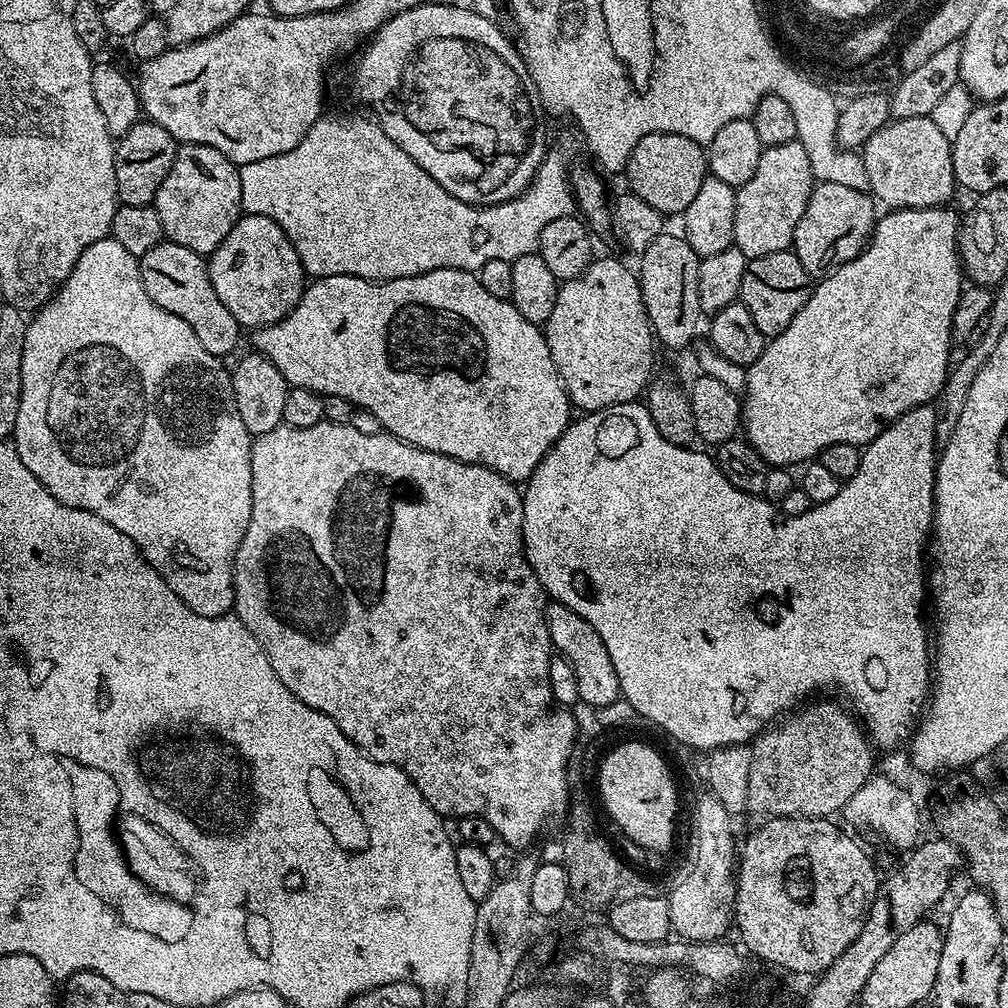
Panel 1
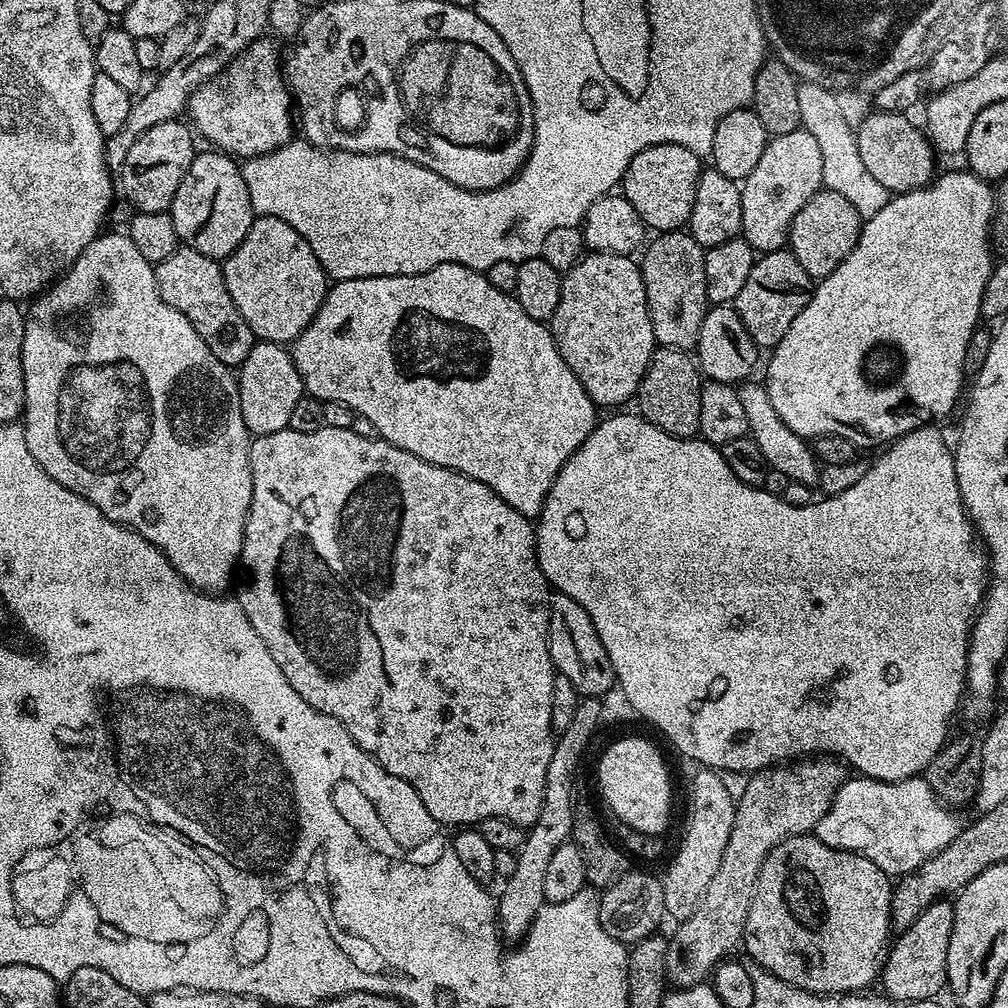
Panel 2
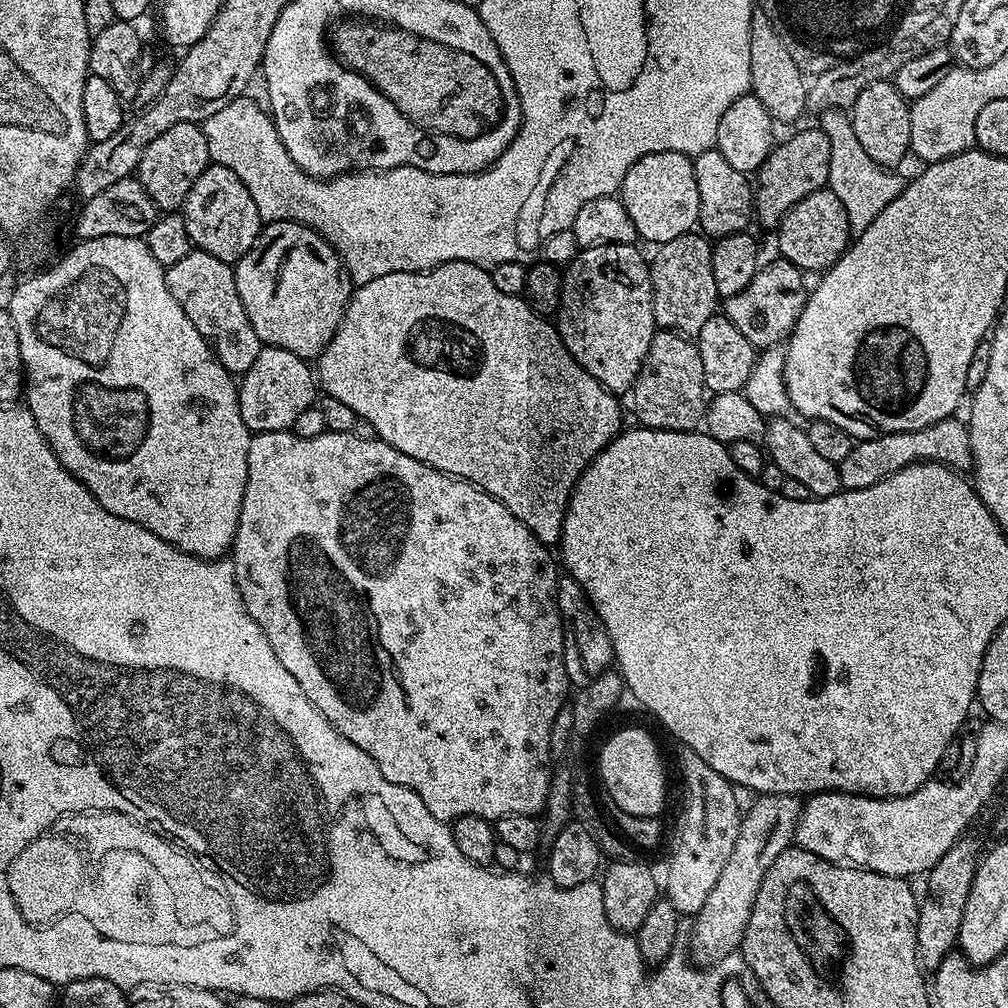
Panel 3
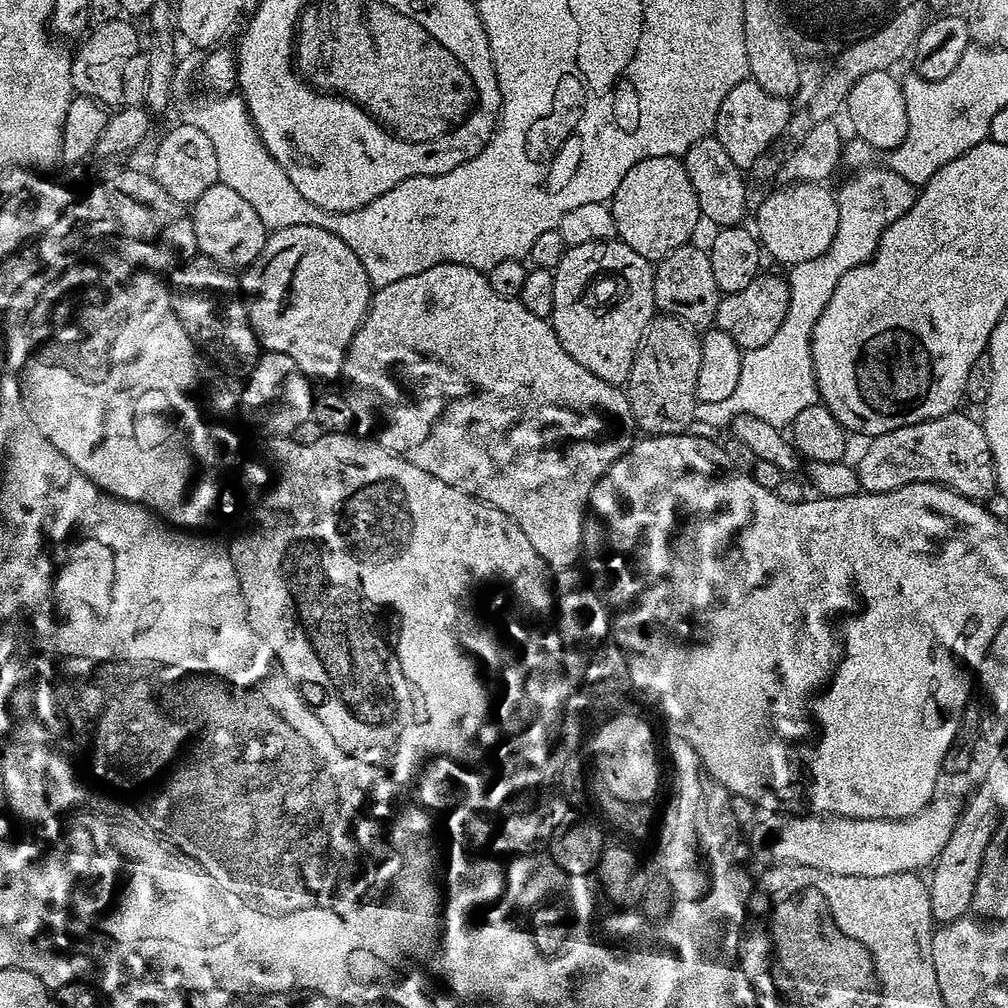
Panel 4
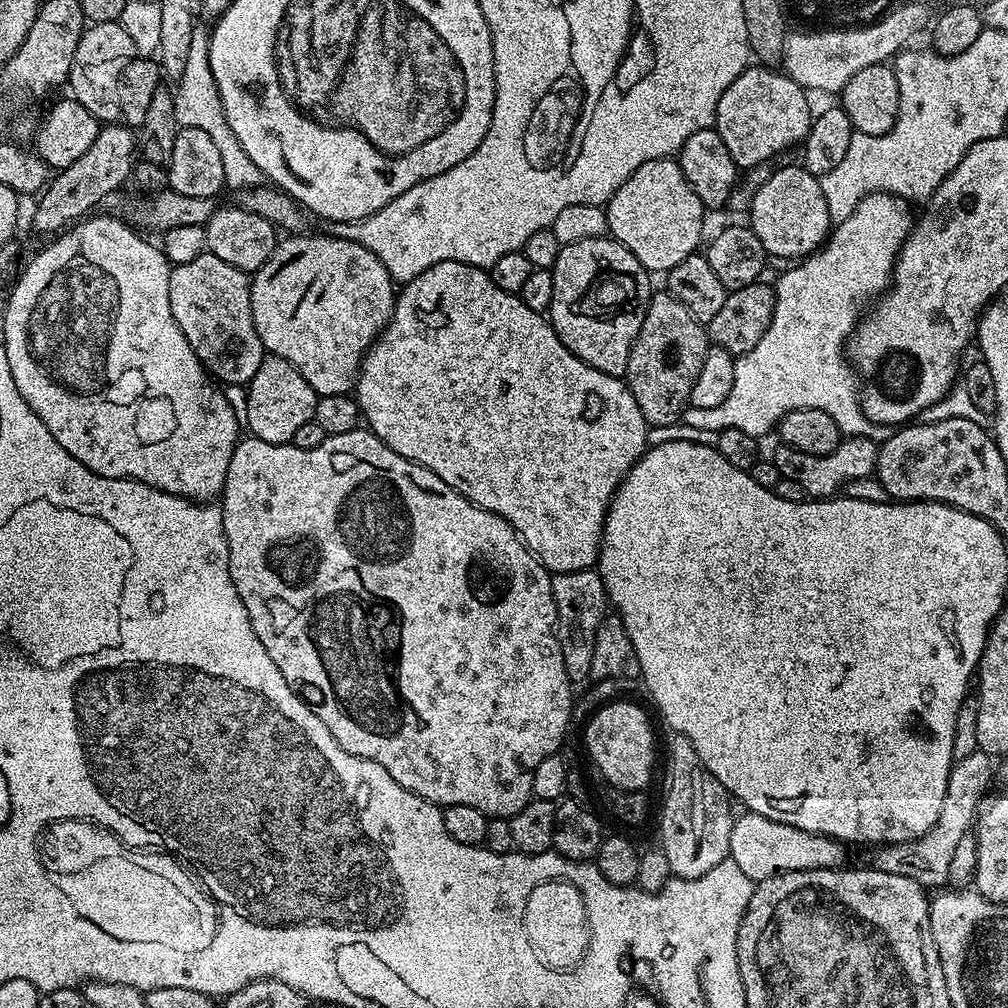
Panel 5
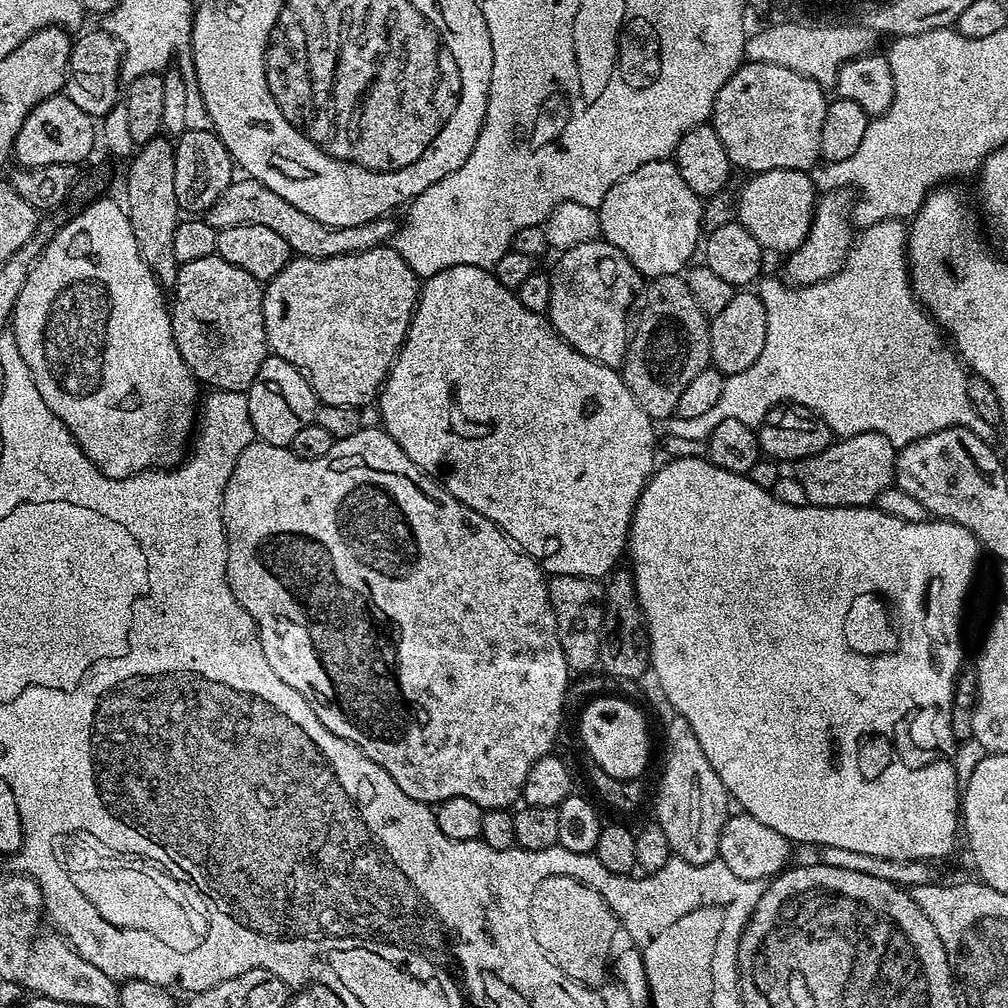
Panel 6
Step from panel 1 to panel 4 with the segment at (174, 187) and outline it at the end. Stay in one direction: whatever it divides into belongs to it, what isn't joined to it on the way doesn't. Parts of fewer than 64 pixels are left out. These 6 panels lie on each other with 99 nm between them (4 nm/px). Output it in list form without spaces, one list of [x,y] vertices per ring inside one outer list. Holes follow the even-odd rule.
[[[216,183],[191,205],[190,215],[194,222],[194,231],[198,237],[200,255],[208,257],[220,267],[229,270],[243,270],[249,268],[262,254],[262,246],[266,246],[269,229],[265,228],[262,218],[254,214],[250,202],[241,198],[230,186]]]

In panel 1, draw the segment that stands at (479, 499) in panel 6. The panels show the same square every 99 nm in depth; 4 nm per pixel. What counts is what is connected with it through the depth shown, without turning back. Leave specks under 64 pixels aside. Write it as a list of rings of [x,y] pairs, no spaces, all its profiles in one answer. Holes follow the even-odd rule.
[[[439,268],[410,278],[394,278],[379,282],[357,276],[322,276],[313,279],[305,287],[302,298],[294,306],[294,310],[286,314],[286,318],[268,324],[265,328],[255,329],[251,336],[252,344],[256,347],[253,349],[270,362],[274,362],[274,366],[278,366],[278,374],[286,378],[289,386],[314,390],[323,397],[346,398],[346,402],[350,402],[356,408],[364,408],[370,414],[374,414],[381,429],[388,435],[397,436],[399,440],[418,446],[422,450],[446,454],[467,464],[481,464],[493,468],[495,472],[513,482],[526,482],[531,478],[538,462],[542,462],[542,458],[558,442],[558,438],[567,430],[574,416],[574,405],[568,399],[564,383],[554,366],[554,358],[550,358],[550,346],[546,346],[541,325],[526,322],[526,318],[518,314],[511,300],[494,298],[494,294],[489,294],[482,287],[480,277],[475,272]]]

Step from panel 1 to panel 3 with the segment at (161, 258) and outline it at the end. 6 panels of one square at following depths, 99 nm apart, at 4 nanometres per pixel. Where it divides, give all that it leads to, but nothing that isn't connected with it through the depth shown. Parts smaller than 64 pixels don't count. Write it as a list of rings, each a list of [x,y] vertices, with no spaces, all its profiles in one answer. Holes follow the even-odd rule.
[[[193,250],[186,254],[186,258],[167,265],[164,277],[170,294],[174,294],[174,302],[178,302],[186,318],[194,322],[194,330],[198,330],[198,334],[202,334],[211,346],[216,361],[233,374],[250,370],[262,345],[258,334],[254,334],[254,326],[250,326],[250,318],[246,318],[242,298],[238,298],[233,265],[214,258],[214,254]]]

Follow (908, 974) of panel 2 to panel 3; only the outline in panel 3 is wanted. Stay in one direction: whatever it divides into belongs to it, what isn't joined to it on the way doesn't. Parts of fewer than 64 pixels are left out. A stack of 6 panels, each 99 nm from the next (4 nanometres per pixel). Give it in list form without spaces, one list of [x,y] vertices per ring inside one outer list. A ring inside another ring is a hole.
[[[972,834],[960,837],[946,854],[927,873],[928,893],[922,896],[918,926],[916,927],[916,952],[920,956],[920,967],[935,970],[957,947],[962,926],[962,913],[966,911],[966,898],[970,898],[970,886],[974,882],[976,866],[982,859],[982,847]]]

